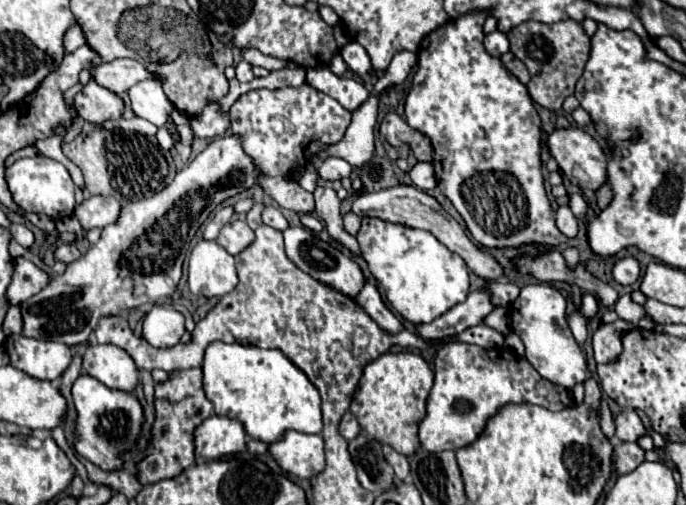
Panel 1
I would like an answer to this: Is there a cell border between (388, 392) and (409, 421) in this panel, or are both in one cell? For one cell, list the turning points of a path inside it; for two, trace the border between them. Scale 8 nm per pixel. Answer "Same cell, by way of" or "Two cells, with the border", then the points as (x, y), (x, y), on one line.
Same cell, by way of (399, 404)

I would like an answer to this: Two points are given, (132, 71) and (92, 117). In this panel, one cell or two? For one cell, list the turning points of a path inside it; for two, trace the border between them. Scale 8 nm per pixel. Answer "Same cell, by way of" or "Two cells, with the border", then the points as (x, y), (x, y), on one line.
Two cells, with the border (91, 77), (93, 77), (93, 79), (95, 79), (95, 81), (101, 87), (104, 87), (105, 89), (108, 89), (109, 91), (118, 94)

